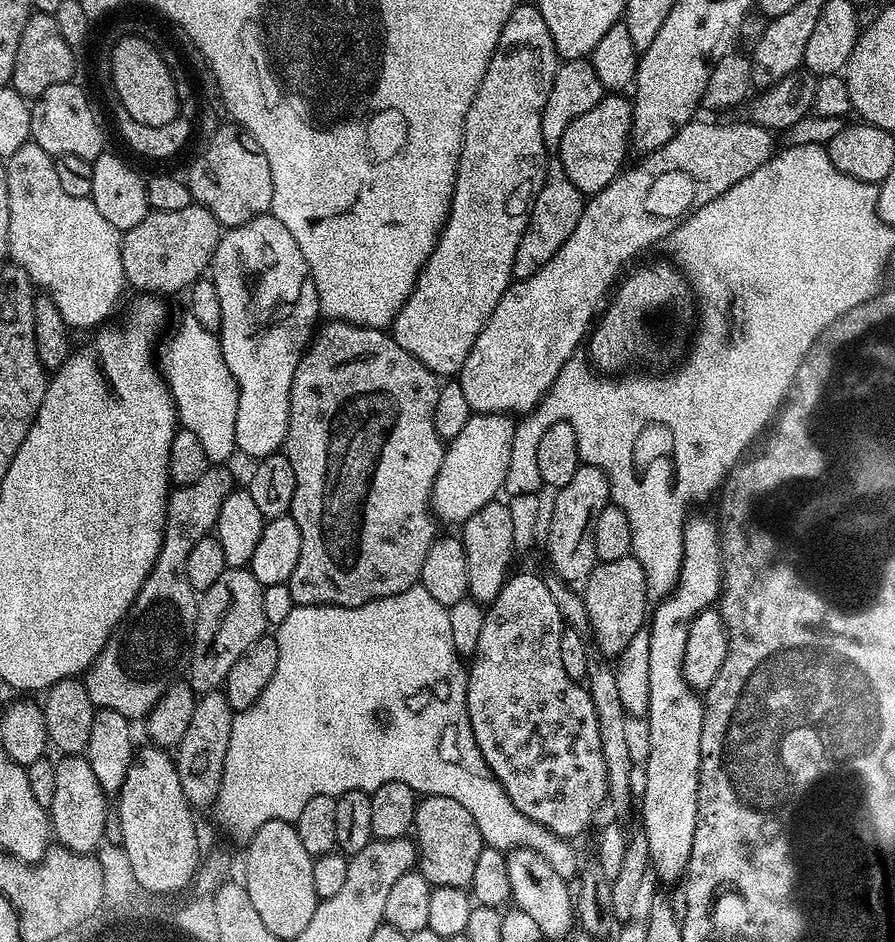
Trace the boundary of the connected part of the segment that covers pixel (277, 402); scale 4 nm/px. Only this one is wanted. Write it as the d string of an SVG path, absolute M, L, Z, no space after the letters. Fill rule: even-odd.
M271 214L227 229L213 252L210 278L218 286L222 306L220 349L240 391L234 438L236 448L248 456L275 456L288 437L294 370L314 335L316 316L321 315L320 299L309 276L298 242Z

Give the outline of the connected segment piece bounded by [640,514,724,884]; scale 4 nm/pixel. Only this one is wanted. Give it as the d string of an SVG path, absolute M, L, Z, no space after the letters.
M689 515L684 525L684 553L682 554L682 566L680 567L680 579L677 580L675 588L659 601L660 604L651 609L650 626L652 629L646 632L648 645L650 646L650 666L648 667L648 685L650 686L650 694L648 695L648 710L646 713L646 721L648 720L648 761L642 764L644 770L644 794L640 808L640 816L644 819L642 831L646 834L646 842L648 843L648 859L650 861L651 871L654 876L666 883L672 884L681 879L687 873L688 859L690 858L690 850L694 846L694 826L698 818L698 790L700 789L700 735L702 734L702 726L704 725L704 701L698 695L695 688L691 688L684 677L684 655L686 654L686 638L690 630L692 619L698 613L707 608L713 607L720 599L720 590L724 582L724 552L720 548L720 530L717 521L711 520L708 516Z

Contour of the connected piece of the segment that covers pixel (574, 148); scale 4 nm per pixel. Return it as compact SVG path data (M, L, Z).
M605 94L586 114L574 118L562 134L559 158L566 178L574 182L579 192L600 192L625 167L632 138L632 101L624 94Z

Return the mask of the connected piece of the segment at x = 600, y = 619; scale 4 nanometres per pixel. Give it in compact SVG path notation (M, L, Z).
M629 554L614 558L614 562L597 563L596 569L583 581L582 595L590 636L596 639L595 651L603 654L605 658L619 657L620 653L626 650L626 646L630 646L635 636L641 633L640 626L643 622L645 625L650 612L646 574L638 558Z

